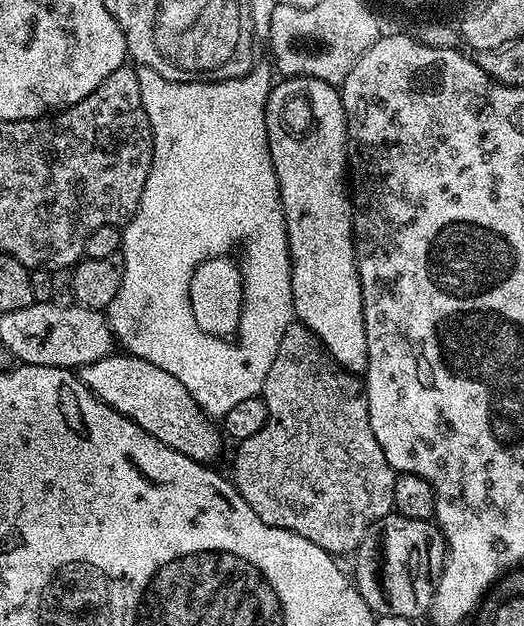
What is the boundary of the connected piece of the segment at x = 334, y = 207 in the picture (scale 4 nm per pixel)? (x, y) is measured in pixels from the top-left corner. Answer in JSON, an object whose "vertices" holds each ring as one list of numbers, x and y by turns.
{"vertices":[[282,77,265,105,267,144,281,189,281,207,289,241,291,296,296,321,325,345,326,352,350,374,364,375,367,336,363,320,363,292,353,247,353,203,347,189,347,135,340,89,314,78]]}

